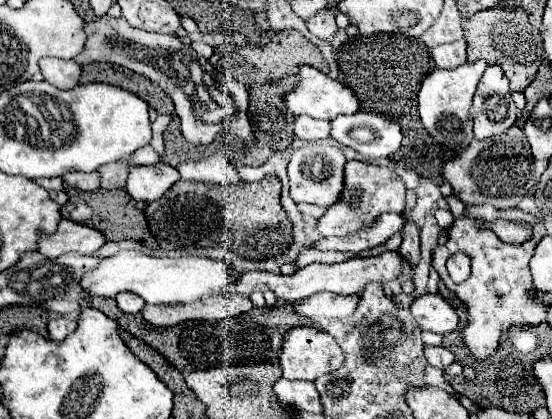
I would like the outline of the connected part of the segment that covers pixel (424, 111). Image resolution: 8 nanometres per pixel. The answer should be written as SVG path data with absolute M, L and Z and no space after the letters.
M484 60L476 62L466 62L464 66L452 68L452 70L432 70L420 86L418 92L418 114L422 120L422 126L428 130L428 134L438 142L440 146L462 152L470 142L472 142L472 116L470 116L470 106L472 106L472 96L476 90L476 84L480 76L486 70Z

